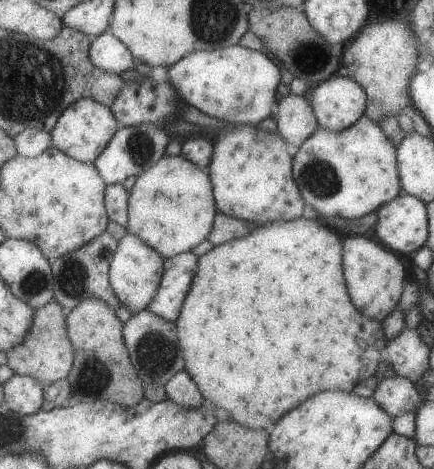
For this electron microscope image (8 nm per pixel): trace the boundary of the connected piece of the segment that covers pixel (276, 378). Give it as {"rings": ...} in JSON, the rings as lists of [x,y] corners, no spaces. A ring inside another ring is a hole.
{"rings":[[[301,216],[288,222],[273,221],[273,223],[261,224],[249,235],[216,245],[199,257],[197,273],[181,308],[179,319],[176,321],[179,343],[186,363],[185,371],[199,386],[205,401],[221,409],[224,415],[231,417],[238,424],[253,430],[269,430],[287,411],[295,409],[297,405],[301,405],[305,399],[313,397],[316,393],[327,390],[352,392],[358,383],[376,375],[375,369],[384,359],[388,341],[383,331],[383,323],[367,315],[361,315],[349,299],[345,277],[343,277],[342,237],[343,235],[328,227],[322,220],[306,219]],[[357,339],[367,343],[367,347],[361,347]]]}

